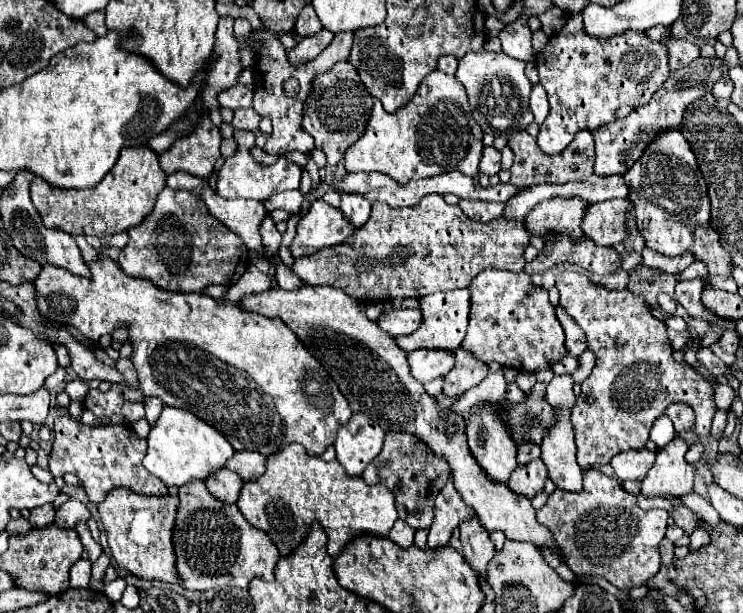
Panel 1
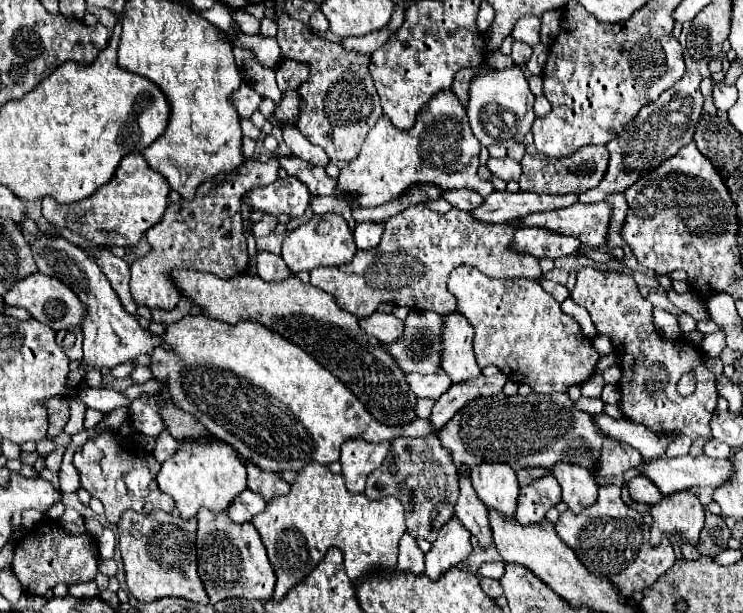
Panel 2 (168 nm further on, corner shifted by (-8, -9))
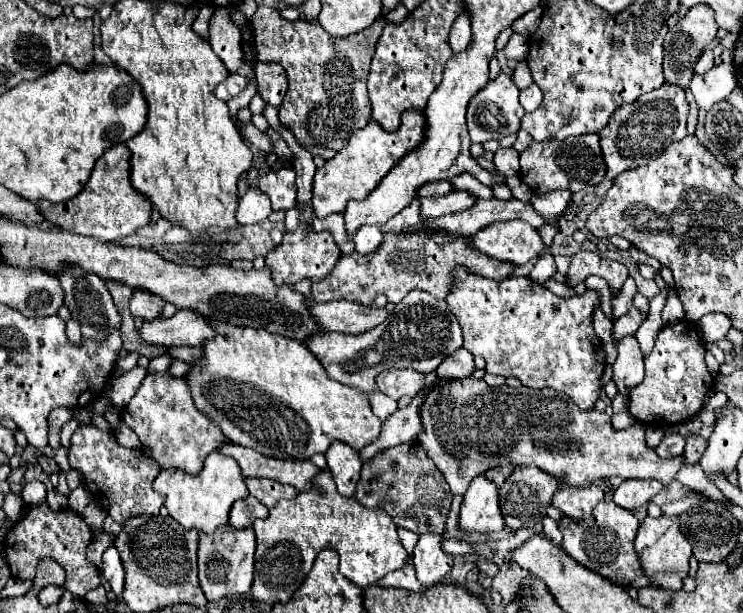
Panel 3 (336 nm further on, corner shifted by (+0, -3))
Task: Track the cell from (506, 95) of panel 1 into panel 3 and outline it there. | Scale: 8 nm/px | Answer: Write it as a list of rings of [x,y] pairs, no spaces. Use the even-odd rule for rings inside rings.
[[[501,71],[497,79],[489,81],[475,97],[471,97],[471,103],[467,107],[467,127],[469,127],[471,143],[485,143],[489,139],[499,141],[509,133],[517,133],[523,115],[525,109],[519,103],[519,89],[513,83],[513,77]]]

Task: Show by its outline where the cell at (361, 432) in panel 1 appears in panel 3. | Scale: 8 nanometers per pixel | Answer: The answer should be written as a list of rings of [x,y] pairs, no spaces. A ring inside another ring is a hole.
[[[335,441],[327,453],[327,467],[335,477],[337,489],[341,495],[353,495],[355,493],[355,485],[359,481],[359,471],[363,461],[359,459],[359,451],[355,451],[353,447],[347,447],[345,443]]]

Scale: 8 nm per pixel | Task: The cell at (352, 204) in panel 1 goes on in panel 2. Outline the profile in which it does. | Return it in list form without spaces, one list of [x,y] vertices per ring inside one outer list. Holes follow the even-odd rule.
[[[359,223],[355,227],[355,243],[357,249],[375,249],[381,241],[383,235],[383,225],[371,225],[371,223]]]

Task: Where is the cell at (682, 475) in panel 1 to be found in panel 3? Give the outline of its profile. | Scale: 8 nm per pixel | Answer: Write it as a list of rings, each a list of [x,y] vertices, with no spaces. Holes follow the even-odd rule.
[[[645,517],[639,525],[635,537],[635,551],[643,563],[645,575],[653,579],[653,585],[663,589],[681,589],[681,581],[689,571],[689,557],[691,557],[691,543],[681,531],[679,517]]]

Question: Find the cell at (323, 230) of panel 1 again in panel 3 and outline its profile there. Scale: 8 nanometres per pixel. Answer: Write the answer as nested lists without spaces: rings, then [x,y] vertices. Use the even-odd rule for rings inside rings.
[[[301,223],[299,229],[285,231],[281,245],[277,245],[275,249],[271,249],[267,253],[265,263],[267,263],[267,267],[271,267],[275,283],[295,285],[303,277],[307,277],[311,281],[323,279],[333,269],[333,265],[337,263],[339,257],[341,257],[341,251],[339,251],[339,247],[333,241],[333,235],[329,231],[317,233],[317,231],[313,231],[311,223]]]

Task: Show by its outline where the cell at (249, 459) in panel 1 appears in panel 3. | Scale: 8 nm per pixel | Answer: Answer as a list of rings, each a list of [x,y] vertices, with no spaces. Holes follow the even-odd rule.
[[[247,477],[245,479],[249,495],[257,497],[263,505],[273,507],[279,499],[291,499],[297,495],[297,489],[291,485],[277,483],[273,479],[259,479],[259,477]]]

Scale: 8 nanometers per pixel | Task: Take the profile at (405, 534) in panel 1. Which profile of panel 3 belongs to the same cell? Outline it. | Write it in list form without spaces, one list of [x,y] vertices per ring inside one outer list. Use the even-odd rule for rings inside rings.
[[[409,555],[409,561],[399,571],[387,573],[383,579],[377,581],[377,585],[403,587],[403,589],[411,589],[411,591],[423,591],[423,585],[415,577],[415,565],[411,563],[411,555]]]

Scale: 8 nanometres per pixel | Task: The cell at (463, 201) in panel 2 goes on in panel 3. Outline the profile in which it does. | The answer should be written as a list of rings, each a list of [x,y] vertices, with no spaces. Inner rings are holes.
[[[433,181],[433,183],[423,185],[417,193],[421,197],[435,197],[435,195],[447,195],[447,193],[451,193],[451,189],[453,189],[453,185],[449,181]]]

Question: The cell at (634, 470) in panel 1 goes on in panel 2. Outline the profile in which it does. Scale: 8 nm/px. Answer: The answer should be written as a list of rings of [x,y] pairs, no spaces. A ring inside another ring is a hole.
[[[633,477],[627,485],[629,495],[633,501],[637,503],[645,503],[645,505],[655,505],[663,499],[663,495],[659,493],[659,489],[655,489],[655,485],[651,485],[651,481],[647,481],[647,477]]]

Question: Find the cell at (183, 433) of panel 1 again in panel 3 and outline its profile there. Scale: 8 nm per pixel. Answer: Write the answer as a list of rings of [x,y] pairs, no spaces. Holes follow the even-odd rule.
[[[219,451],[207,455],[199,475],[187,475],[187,471],[177,469],[163,469],[153,481],[153,489],[157,493],[165,493],[165,507],[177,523],[181,523],[185,529],[197,529],[203,533],[211,533],[217,527],[227,525],[231,505],[237,499],[249,495],[239,463],[233,457],[221,455]]]

